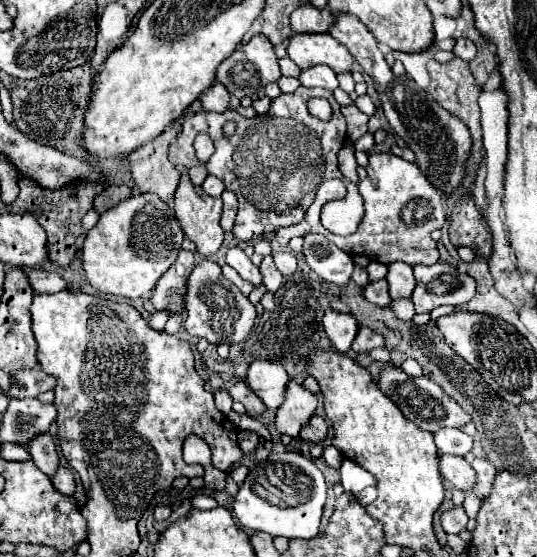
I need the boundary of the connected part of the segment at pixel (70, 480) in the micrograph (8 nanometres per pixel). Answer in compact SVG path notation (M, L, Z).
M58 468L58 472L52 476L52 484L64 496L72 496L74 490L76 490L74 476L72 476L72 472L68 468Z

